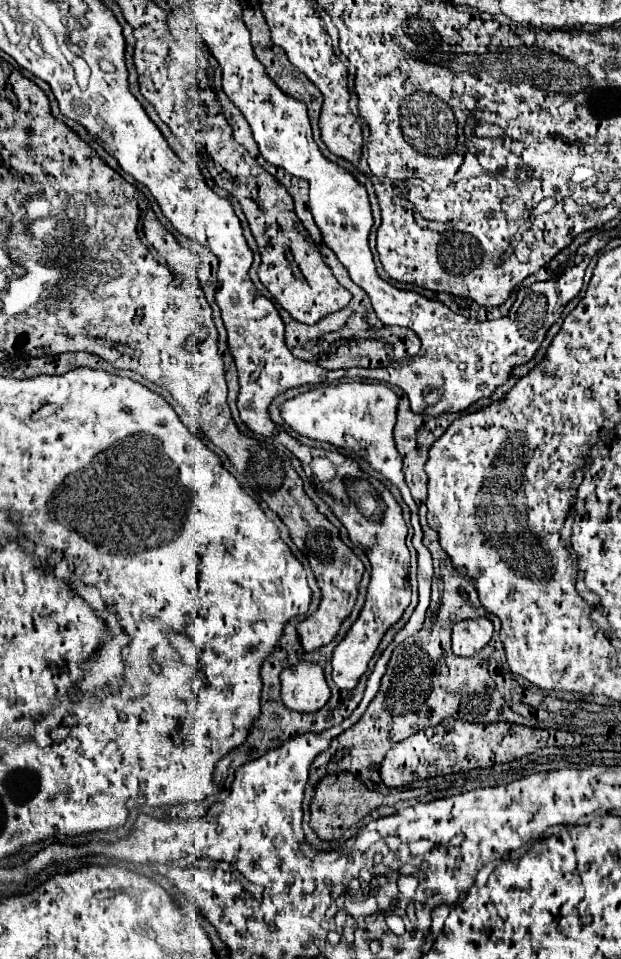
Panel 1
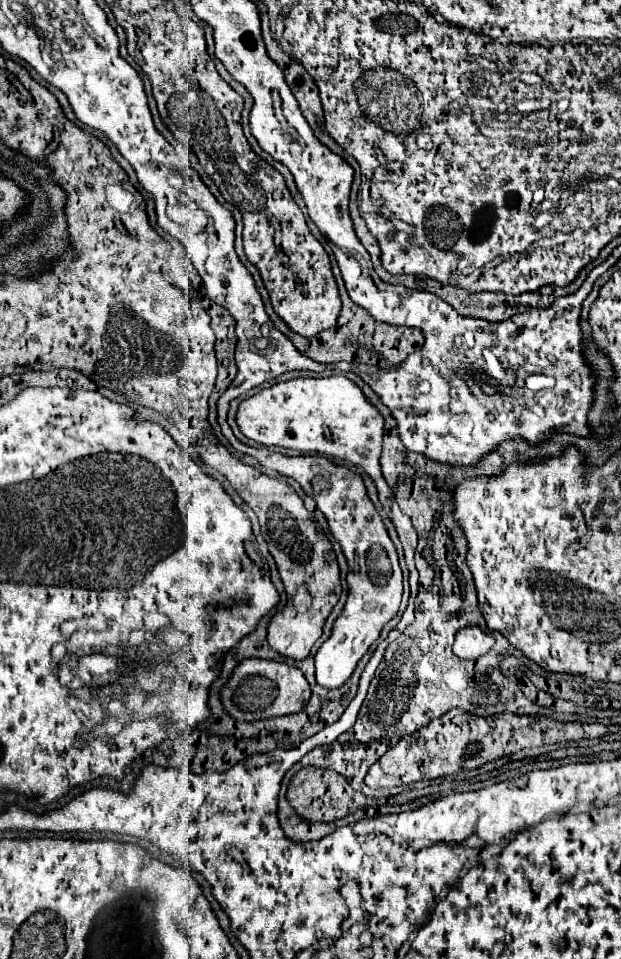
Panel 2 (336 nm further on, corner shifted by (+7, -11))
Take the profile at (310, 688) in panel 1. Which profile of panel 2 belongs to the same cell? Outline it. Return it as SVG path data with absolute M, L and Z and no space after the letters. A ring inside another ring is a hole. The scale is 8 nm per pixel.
M267 659L241 661L221 691L225 711L237 721L257 721L297 713L305 707L309 699L311 699L311 687L301 669Z

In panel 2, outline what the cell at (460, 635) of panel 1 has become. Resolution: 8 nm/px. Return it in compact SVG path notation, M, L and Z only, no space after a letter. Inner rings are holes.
M463 627L455 635L453 643L453 653L461 659L477 659L485 655L493 647L495 639L485 633L481 627Z

